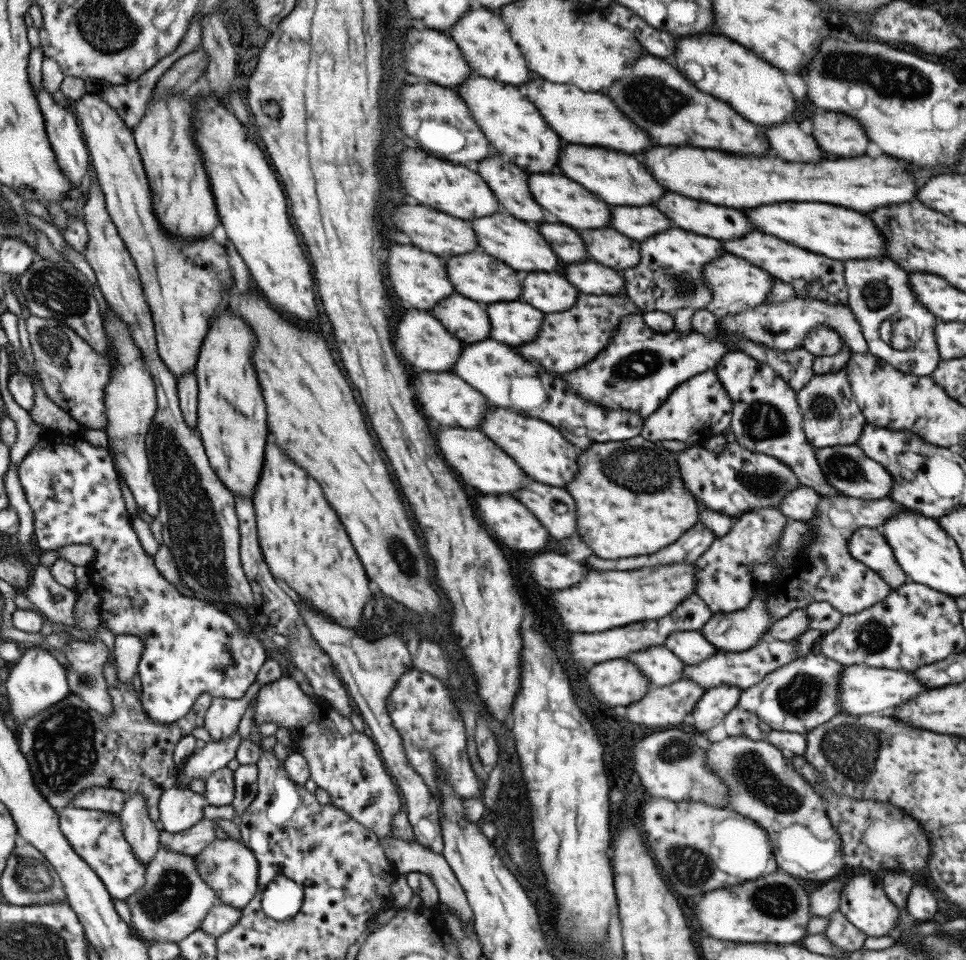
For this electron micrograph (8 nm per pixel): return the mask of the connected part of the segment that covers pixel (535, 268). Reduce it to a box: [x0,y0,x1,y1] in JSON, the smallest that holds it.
[469,214,557,272]

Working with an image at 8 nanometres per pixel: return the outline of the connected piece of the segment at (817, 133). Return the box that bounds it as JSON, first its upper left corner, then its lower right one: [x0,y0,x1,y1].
[811,111,869,158]

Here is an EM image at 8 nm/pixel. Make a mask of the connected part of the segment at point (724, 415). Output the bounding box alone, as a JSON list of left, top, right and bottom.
[640,370,732,446]

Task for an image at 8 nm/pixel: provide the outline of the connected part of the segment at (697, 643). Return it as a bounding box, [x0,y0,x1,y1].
[664,631,721,666]

